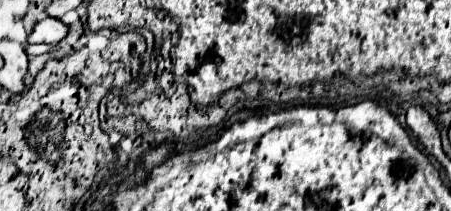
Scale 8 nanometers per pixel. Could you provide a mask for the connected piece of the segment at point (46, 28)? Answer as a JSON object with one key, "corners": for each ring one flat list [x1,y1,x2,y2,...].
{"corners":[[40,16,34,30,28,34,28,44,58,44,66,34,66,24,50,16]]}

